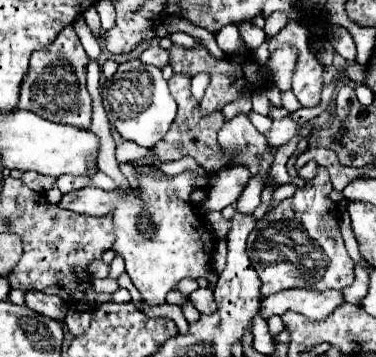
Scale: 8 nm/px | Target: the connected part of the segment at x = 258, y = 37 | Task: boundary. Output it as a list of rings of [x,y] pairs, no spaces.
[[[242,22],[242,24],[238,24],[238,28],[240,28],[242,40],[246,42],[246,46],[248,46],[250,50],[256,50],[256,48],[266,40],[264,30],[258,28],[258,26],[254,26],[254,24],[250,24],[250,22]]]

